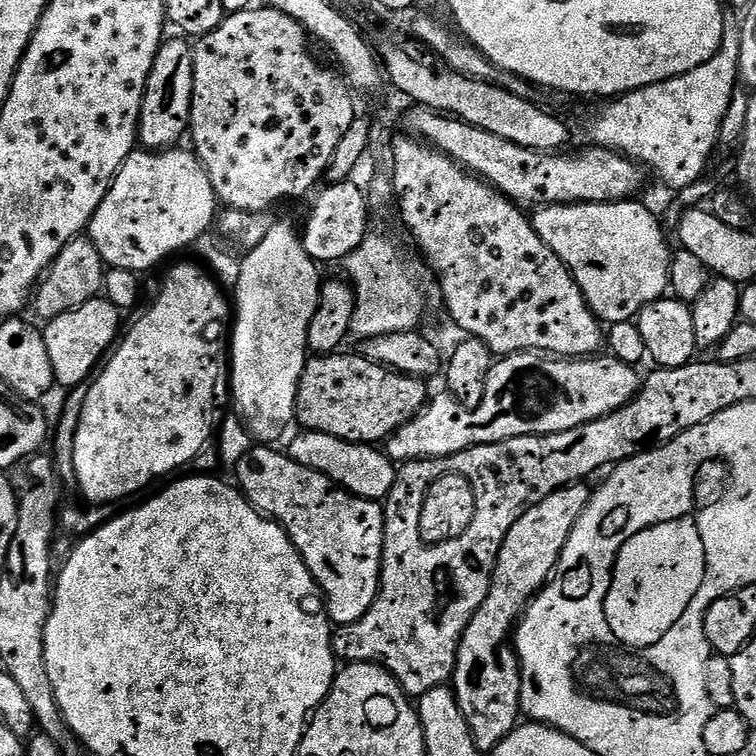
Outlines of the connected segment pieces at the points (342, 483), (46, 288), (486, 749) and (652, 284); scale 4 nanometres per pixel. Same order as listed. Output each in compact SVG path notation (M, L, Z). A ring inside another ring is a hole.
M297 431L297 436L286 447L286 455L294 462L320 472L327 476L333 484L351 492L353 496L360 496L364 500L381 499L395 479L393 461L389 460L381 451L374 451L367 444L351 444L348 440L334 438L330 434L321 432Z
M84 234L76 236L70 242L66 242L66 246L62 246L58 256L52 260L47 272L37 283L30 300L30 308L41 316L41 321L47 322L58 314L95 300L101 295L105 271L104 259L98 254L98 248L92 240Z
M577 482L566 488L559 488L549 496L543 496L525 508L523 514L516 519L514 526L506 534L496 556L496 569L492 572L492 585L488 588L488 597L482 606L472 616L472 621L460 639L456 651L456 669L452 672L450 687L456 693L456 701L471 728L476 748L481 753L491 753L493 749L512 733L522 720L520 711L520 661L516 659L515 647L510 643L510 637L517 627L518 621L533 596L552 579L560 554L570 536L570 530L578 522L585 504L590 499L589 489L584 489L583 483Z
M629 198L614 200L610 204L549 204L535 209L530 219L538 238L542 238L542 242L546 242L546 246L568 268L589 310L605 325L635 321L647 304L661 299L669 291L668 240L660 229L661 221L646 210L643 202Z

